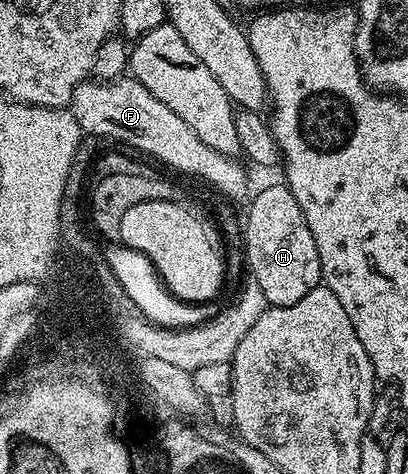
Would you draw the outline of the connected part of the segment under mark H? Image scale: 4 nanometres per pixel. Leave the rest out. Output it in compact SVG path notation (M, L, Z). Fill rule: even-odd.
M281 182L266 187L250 203L250 212L244 215L244 263L248 268L249 278L264 292L267 304L272 307L296 305L314 287L322 283L322 266L316 241L312 241L312 229L304 221L296 197L292 197L290 188Z

